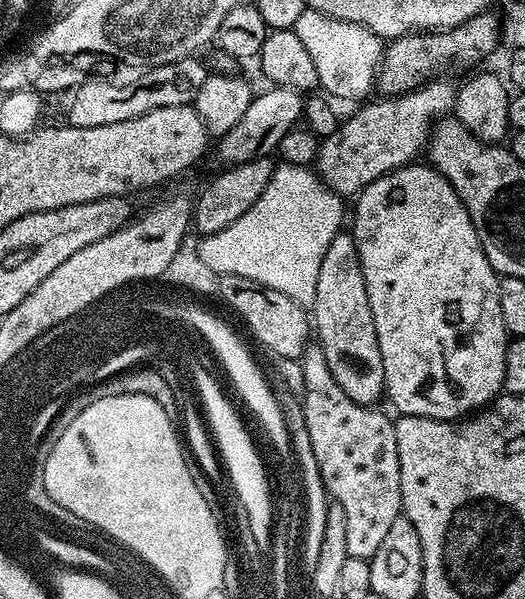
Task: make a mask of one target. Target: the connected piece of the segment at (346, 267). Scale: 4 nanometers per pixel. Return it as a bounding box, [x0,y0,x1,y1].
[311,237,385,403]

